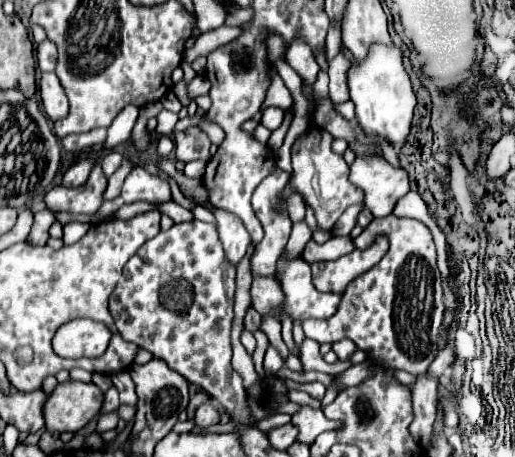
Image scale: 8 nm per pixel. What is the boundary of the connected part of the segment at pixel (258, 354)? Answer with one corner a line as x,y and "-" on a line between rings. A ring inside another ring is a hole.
258,329
253,334
256,339
257,345
253,353
252,359
257,373
260,374
260,378
264,380
266,376
263,370
263,360
266,350
269,346
269,340
265,333
258,333

